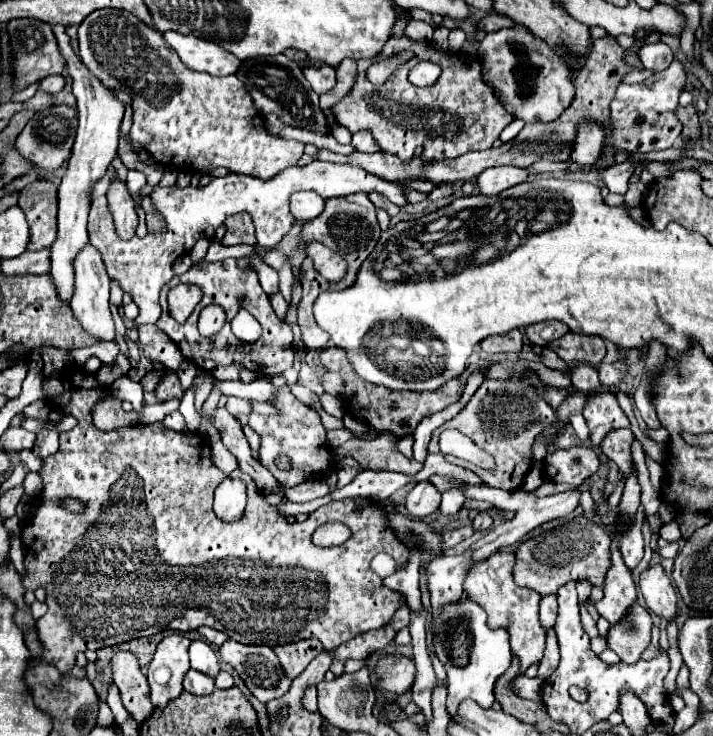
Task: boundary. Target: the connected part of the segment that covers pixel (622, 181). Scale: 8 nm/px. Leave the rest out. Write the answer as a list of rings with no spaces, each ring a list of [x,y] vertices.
[[[632,161],[616,163],[616,165],[608,167],[608,169],[604,169],[602,171],[602,179],[604,179],[606,187],[610,189],[610,193],[625,195],[626,189],[628,189],[628,181],[632,177],[632,171],[636,171],[638,165],[644,169],[644,163],[632,163]]]

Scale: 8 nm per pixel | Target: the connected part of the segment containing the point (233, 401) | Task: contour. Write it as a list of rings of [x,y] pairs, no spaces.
[[[228,397],[226,409],[228,409],[234,417],[242,417],[242,415],[250,415],[250,413],[252,413],[250,401],[244,401],[244,399],[238,399],[238,397]]]

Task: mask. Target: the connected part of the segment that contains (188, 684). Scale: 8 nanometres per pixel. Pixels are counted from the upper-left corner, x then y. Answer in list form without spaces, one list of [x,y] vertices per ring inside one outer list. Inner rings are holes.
[[[194,669],[188,671],[184,679],[184,691],[192,695],[210,695],[216,689],[214,681],[210,677],[204,677],[204,673],[196,673]]]

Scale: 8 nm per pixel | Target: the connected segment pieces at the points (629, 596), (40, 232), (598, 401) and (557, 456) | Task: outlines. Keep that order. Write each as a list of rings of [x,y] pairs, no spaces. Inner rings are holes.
[[[610,535],[610,537],[612,537],[612,567],[606,575],[604,599],[598,601],[594,607],[606,621],[610,621],[610,625],[616,625],[626,617],[628,609],[636,603],[638,593],[636,593],[636,585],[632,581],[630,569],[624,565],[620,557],[616,535]]]
[[[34,181],[20,191],[18,207],[26,209],[26,219],[32,229],[30,251],[48,249],[56,239],[56,187],[50,181]]]
[[[612,393],[592,395],[584,407],[584,419],[590,429],[592,447],[598,447],[608,431],[620,429],[620,427],[630,427],[628,417],[620,409],[616,395],[612,395]]]
[[[578,445],[566,451],[558,449],[546,457],[546,477],[548,481],[556,483],[580,485],[598,469],[598,465],[600,461],[596,453],[586,445]]]

